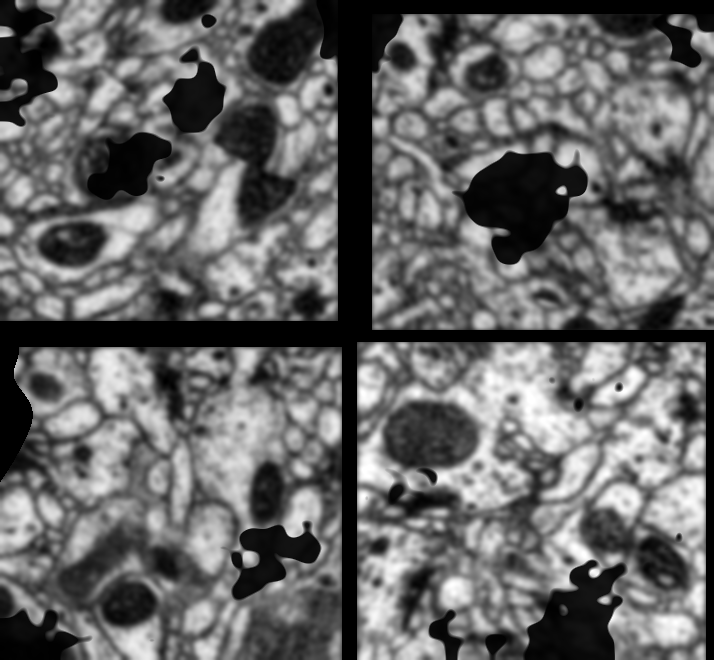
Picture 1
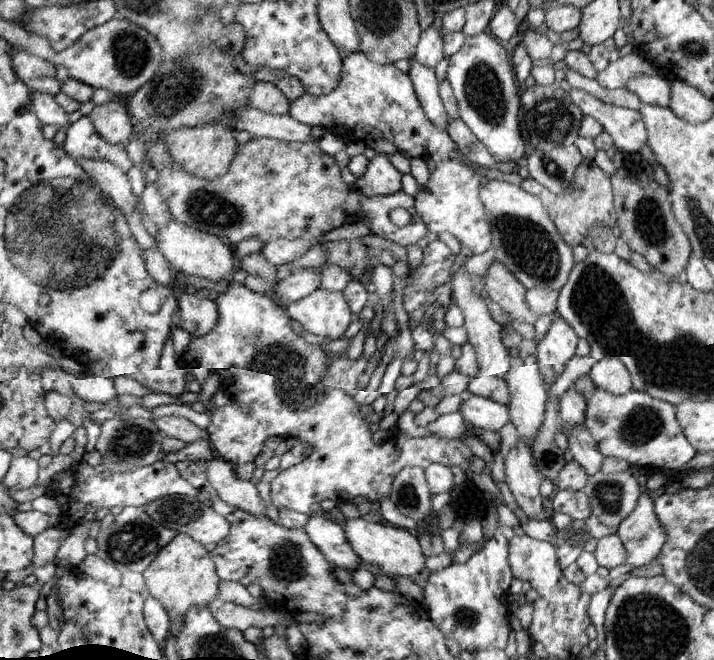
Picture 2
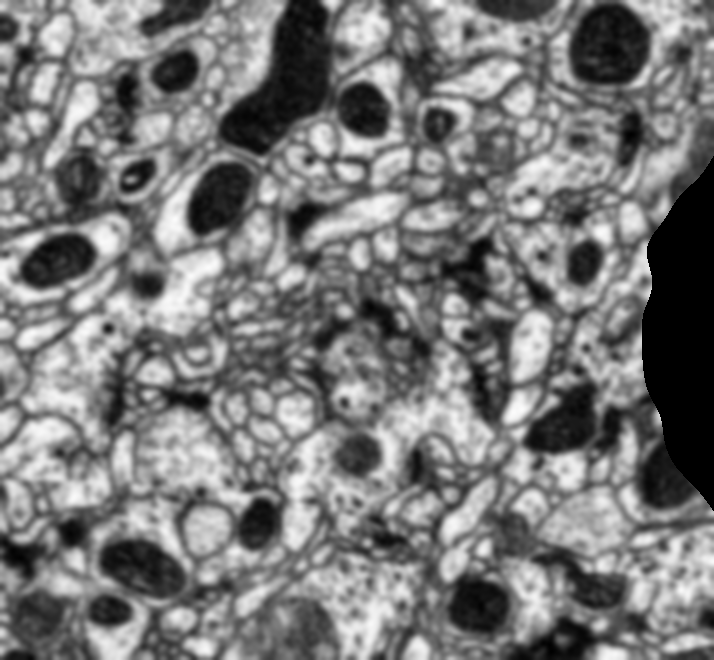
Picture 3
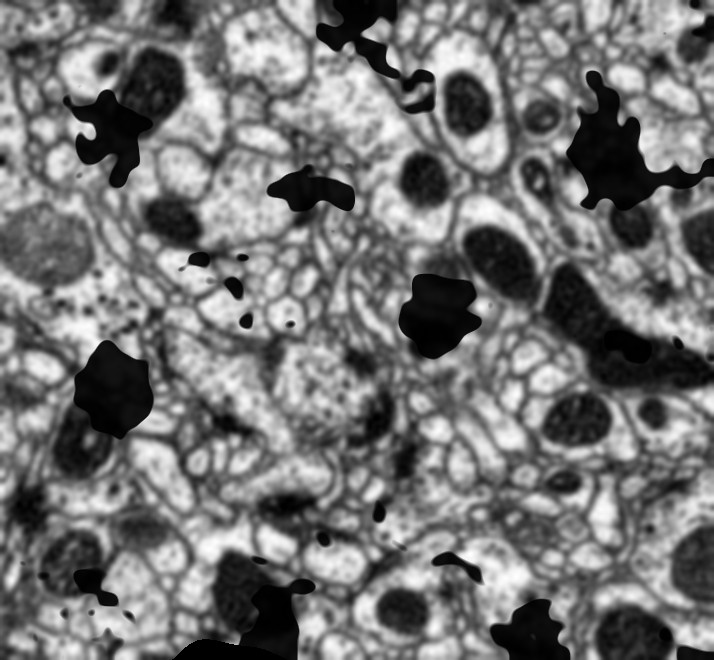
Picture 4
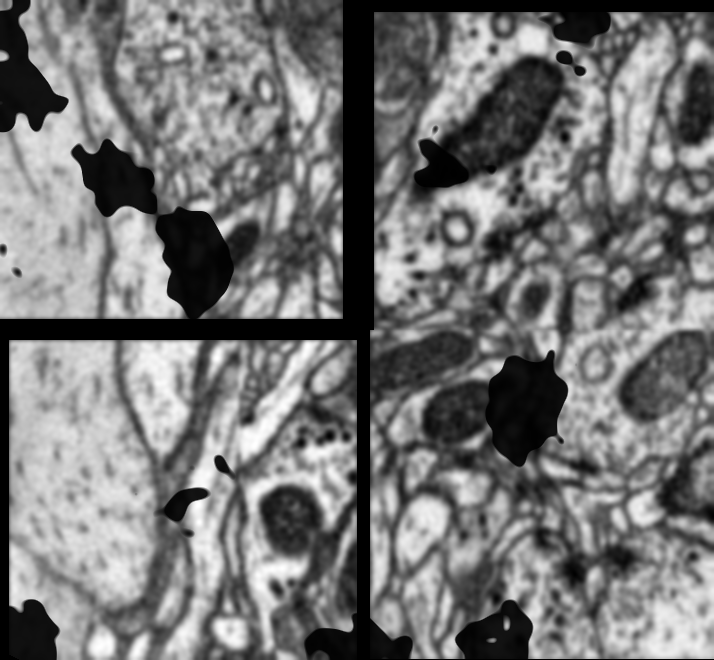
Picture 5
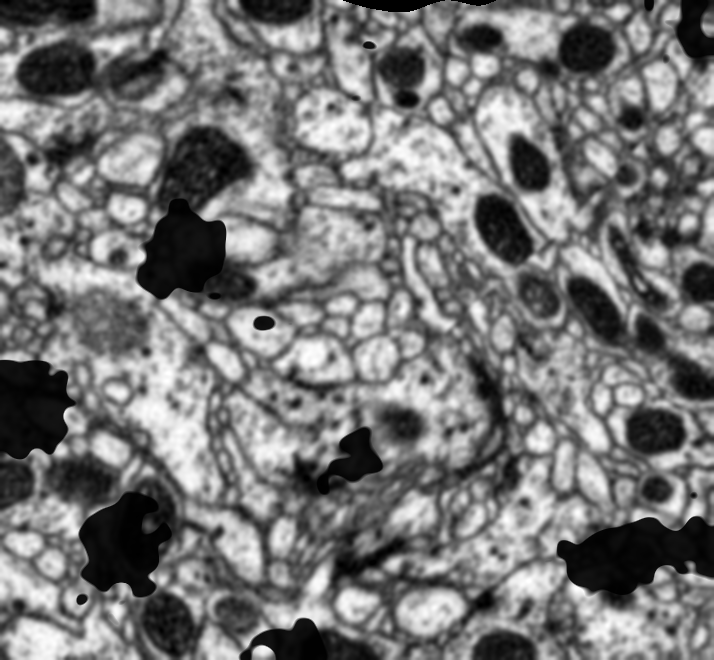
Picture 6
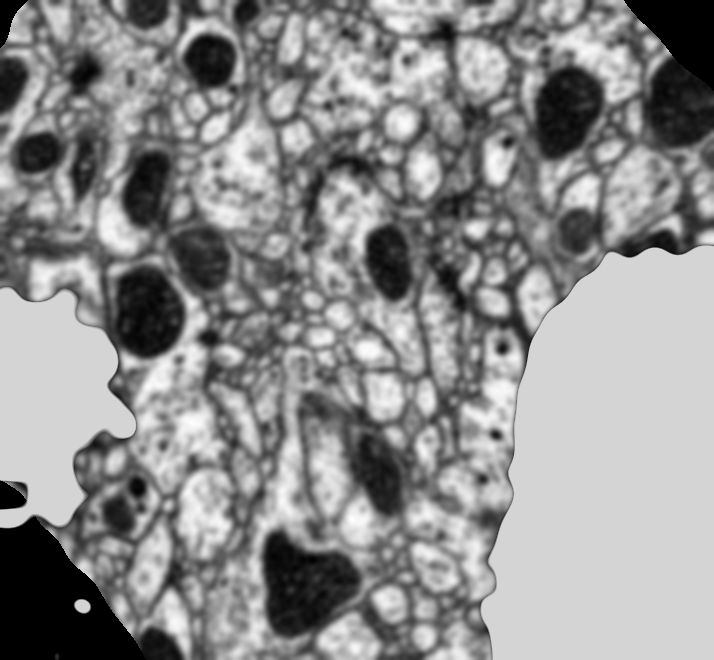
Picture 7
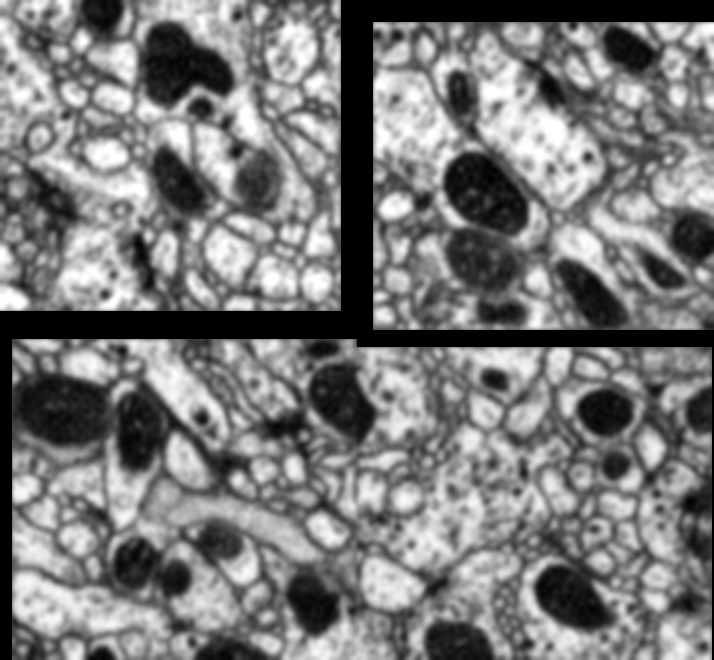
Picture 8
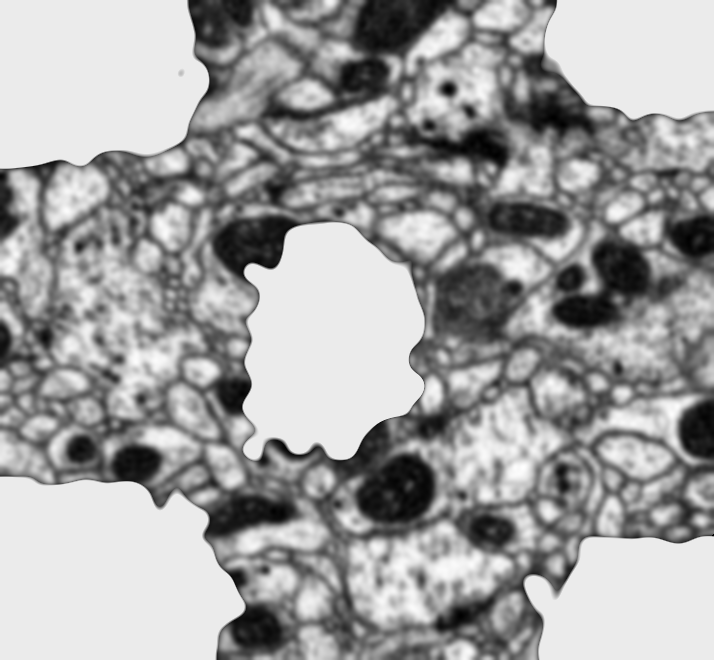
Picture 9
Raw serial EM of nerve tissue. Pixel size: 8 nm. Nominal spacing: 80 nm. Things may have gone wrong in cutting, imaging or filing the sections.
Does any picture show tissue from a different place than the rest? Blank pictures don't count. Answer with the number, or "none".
5

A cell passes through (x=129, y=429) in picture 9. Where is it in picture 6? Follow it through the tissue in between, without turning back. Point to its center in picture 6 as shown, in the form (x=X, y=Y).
(x=665, y=435)

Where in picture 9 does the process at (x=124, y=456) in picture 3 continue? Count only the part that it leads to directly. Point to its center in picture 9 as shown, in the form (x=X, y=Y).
(x=464, y=386)

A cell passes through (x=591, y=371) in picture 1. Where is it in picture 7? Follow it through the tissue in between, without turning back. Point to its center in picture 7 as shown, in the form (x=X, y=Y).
(x=482, y=64)

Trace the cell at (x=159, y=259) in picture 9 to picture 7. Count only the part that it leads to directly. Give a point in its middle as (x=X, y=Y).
(x=400, y=120)

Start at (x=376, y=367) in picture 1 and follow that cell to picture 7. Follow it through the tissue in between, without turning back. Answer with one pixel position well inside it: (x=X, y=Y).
(x=339, y=314)

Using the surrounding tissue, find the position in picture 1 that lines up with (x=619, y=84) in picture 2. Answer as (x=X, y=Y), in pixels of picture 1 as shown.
(x=68, y=88)

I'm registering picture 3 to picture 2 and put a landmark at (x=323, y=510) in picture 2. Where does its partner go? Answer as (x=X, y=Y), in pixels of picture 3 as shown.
(x=495, y=411)

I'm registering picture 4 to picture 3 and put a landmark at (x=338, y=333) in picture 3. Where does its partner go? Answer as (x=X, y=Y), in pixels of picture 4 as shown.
(x=358, y=371)

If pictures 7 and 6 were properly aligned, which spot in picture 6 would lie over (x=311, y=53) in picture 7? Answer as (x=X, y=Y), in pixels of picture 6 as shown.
(x=576, y=498)

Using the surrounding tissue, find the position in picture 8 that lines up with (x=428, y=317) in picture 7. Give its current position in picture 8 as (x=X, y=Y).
(x=279, y=385)

